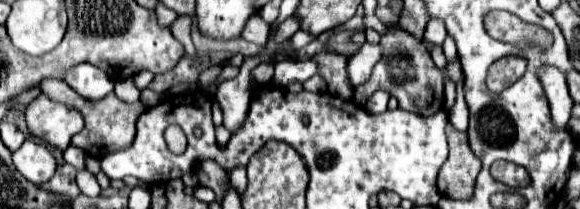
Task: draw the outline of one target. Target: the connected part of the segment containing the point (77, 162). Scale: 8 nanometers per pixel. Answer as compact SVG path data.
M68 147L64 151L64 161L70 163L70 165L74 165L76 169L84 167L84 157L86 157L86 153L82 149L76 149L76 147Z

